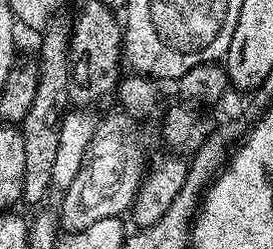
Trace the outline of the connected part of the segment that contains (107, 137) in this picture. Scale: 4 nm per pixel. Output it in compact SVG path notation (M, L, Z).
M126 115L103 118L95 129L76 178L61 196L60 215L65 222L67 219L70 223L83 223L86 226L83 228L90 229L93 228L90 227L93 223L114 219L133 208L134 196L144 171L138 168L138 143L134 140L134 123L129 119L131 116Z

